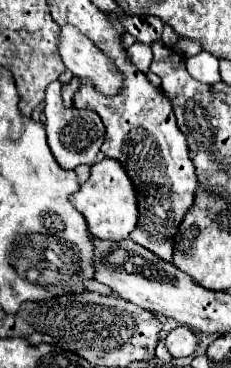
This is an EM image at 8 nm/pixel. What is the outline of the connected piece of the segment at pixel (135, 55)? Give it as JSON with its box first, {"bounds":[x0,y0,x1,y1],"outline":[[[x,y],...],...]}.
{"bounds":[127,43,153,73],"outline":[[[133,43],[129,49],[127,49],[127,55],[131,59],[131,63],[141,71],[141,73],[147,73],[149,71],[149,65],[151,65],[151,59],[153,59],[153,53],[151,53],[151,47],[145,45],[145,43]]]}

